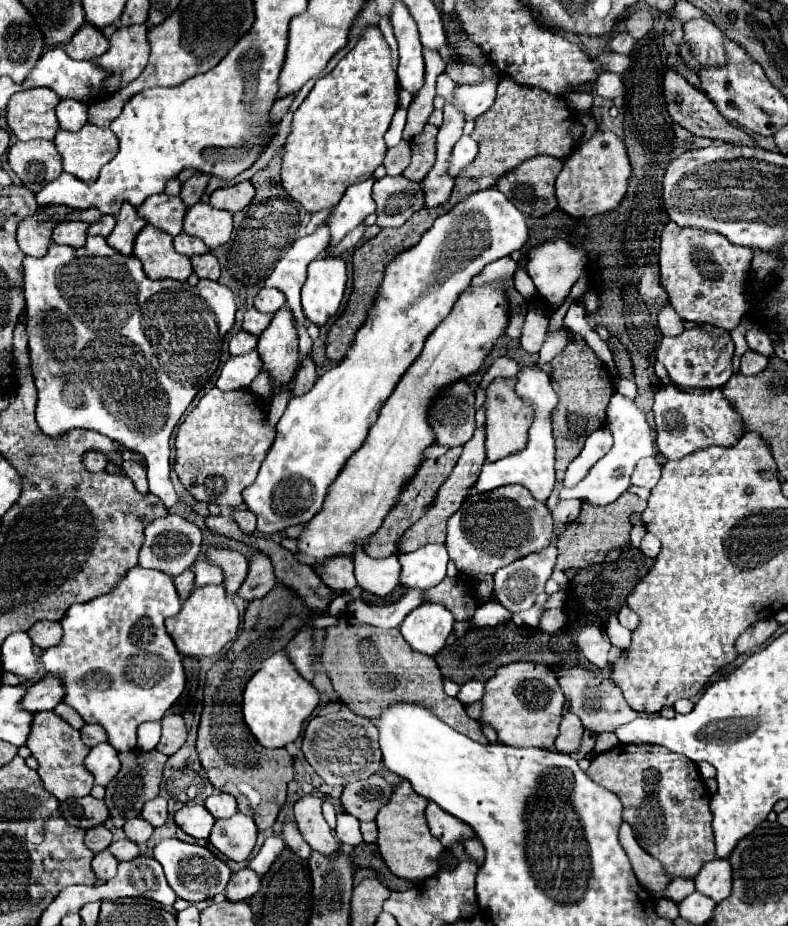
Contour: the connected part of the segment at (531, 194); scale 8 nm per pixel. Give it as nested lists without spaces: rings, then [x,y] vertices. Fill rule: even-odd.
[[[537,155],[531,157],[529,161],[525,161],[523,165],[519,165],[517,169],[513,169],[511,173],[503,175],[497,181],[497,189],[505,195],[509,195],[509,199],[513,199],[511,203],[525,215],[529,217],[543,217],[547,213],[551,213],[557,207],[557,199],[555,199],[555,179],[559,175],[563,167],[563,161],[555,159],[555,157],[547,157],[547,155]]]

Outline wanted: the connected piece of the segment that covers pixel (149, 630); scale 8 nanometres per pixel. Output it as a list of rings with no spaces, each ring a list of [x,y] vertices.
[[[137,565],[111,593],[95,597],[87,603],[73,603],[73,607],[69,607],[61,619],[63,639],[53,649],[43,649],[41,655],[35,655],[31,649],[31,638],[23,631],[9,635],[3,643],[1,661],[5,671],[19,675],[23,681],[43,681],[49,675],[59,679],[65,689],[63,701],[73,707],[85,723],[101,725],[107,731],[107,743],[93,747],[85,759],[85,767],[93,773],[95,785],[106,787],[109,784],[119,771],[117,753],[135,749],[137,727],[143,721],[159,721],[185,689],[181,657],[163,625],[167,615],[177,615],[179,609],[181,601],[177,601],[173,577]]]

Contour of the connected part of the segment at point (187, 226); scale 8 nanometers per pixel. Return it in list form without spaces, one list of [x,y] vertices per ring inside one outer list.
[[[195,203],[185,213],[183,231],[191,237],[199,237],[209,249],[215,249],[229,241],[233,219],[227,211],[215,209],[207,203]]]

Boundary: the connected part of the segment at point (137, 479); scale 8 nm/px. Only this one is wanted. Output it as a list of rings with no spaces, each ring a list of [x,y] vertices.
[[[123,461],[121,469],[133,481],[133,485],[135,485],[135,489],[139,493],[147,493],[149,491],[147,489],[147,475],[145,475],[145,469],[143,469],[141,463],[137,463],[137,461]]]

